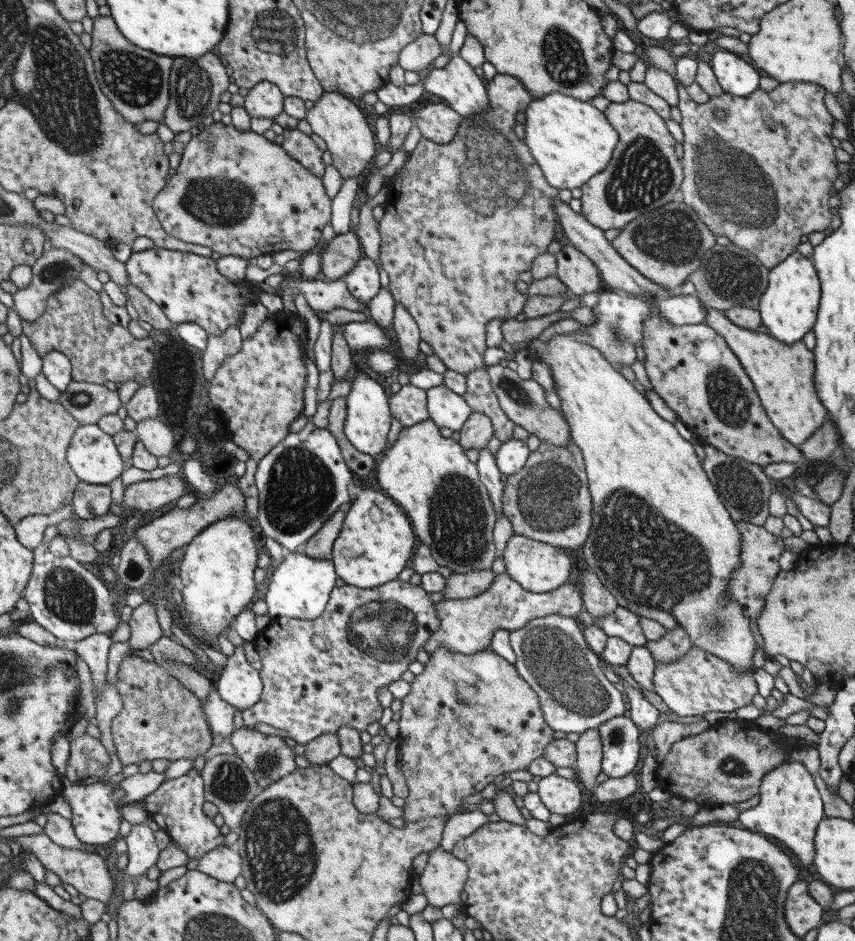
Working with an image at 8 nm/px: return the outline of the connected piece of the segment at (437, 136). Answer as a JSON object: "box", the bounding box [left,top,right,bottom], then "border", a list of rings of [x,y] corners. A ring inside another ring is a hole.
{"box":[413,104,462,144],"border":[[[430,104],[419,109],[413,116],[413,124],[423,136],[436,144],[450,143],[456,137],[462,116],[446,104]]]}

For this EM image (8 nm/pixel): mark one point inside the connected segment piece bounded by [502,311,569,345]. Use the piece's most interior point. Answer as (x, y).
(515, 331)

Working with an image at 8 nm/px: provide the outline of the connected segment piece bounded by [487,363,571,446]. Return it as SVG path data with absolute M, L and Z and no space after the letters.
M499 363L487 368L490 386L498 397L502 410L506 416L518 426L522 426L529 434L535 434L541 442L554 446L567 446L571 442L570 425L562 411L555 409L548 401L544 388L530 378L524 380L518 373Z

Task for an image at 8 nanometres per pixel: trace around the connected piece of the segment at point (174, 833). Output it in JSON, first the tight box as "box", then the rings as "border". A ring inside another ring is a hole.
{"box":[139,768,232,860],"border":[[[193,768],[190,772],[165,780],[152,794],[148,794],[139,805],[146,810],[149,818],[156,821],[175,843],[186,853],[189,859],[200,860],[207,852],[220,845],[232,844],[232,835],[219,828],[203,810],[205,788],[201,772]]]}

